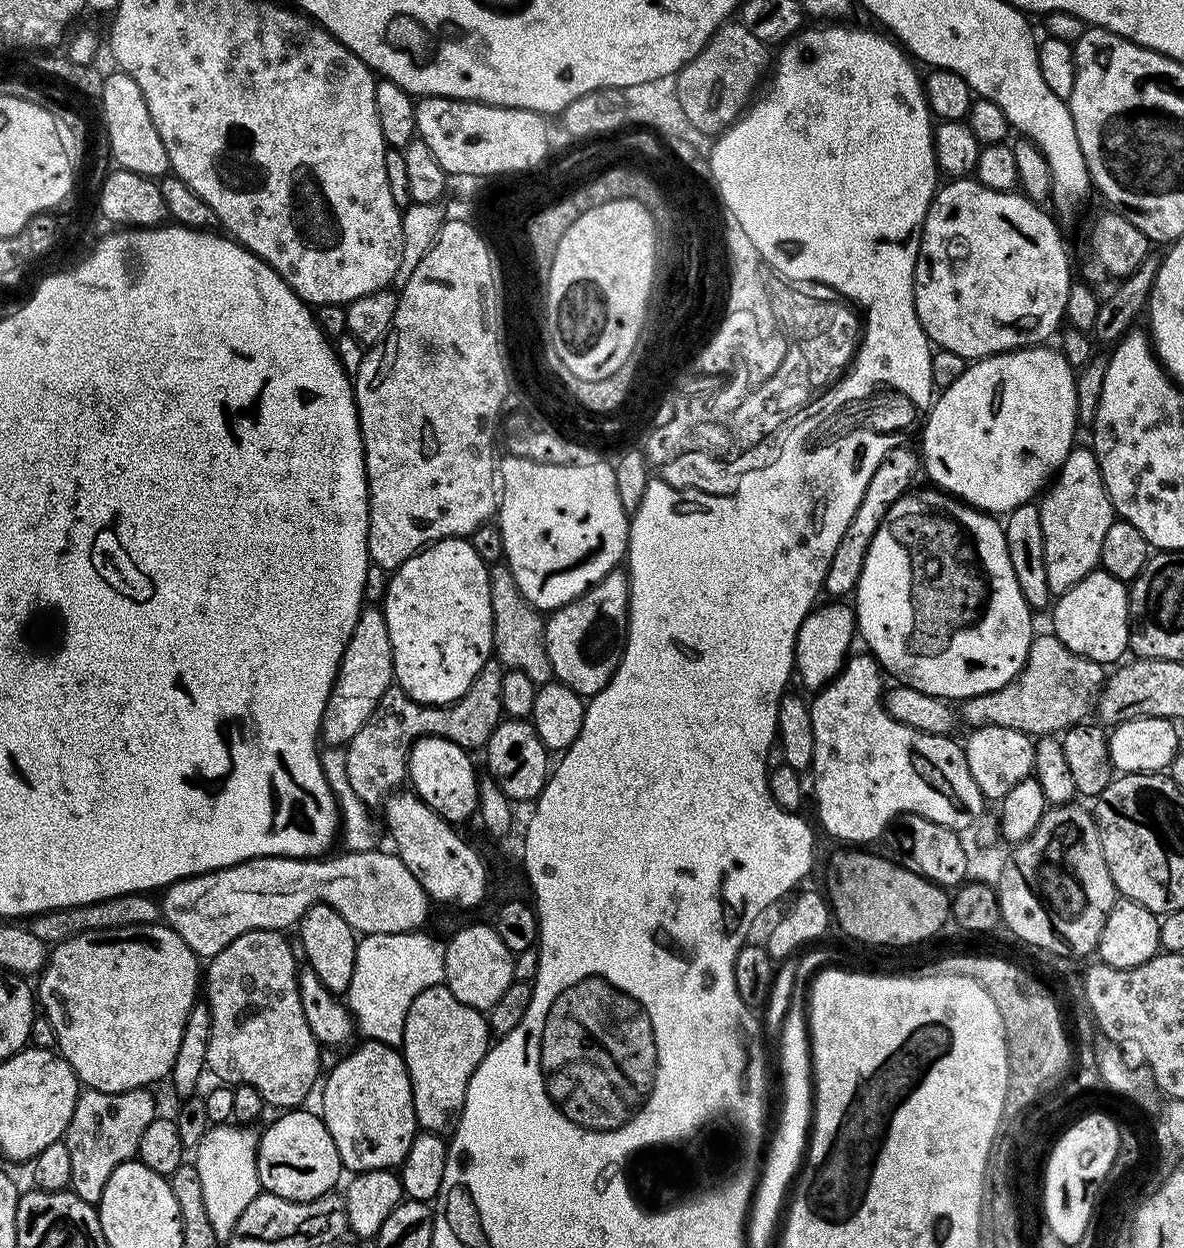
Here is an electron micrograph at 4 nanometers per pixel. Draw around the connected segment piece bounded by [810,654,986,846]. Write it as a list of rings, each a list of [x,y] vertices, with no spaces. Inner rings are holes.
[[[863,654],[864,656],[849,655],[844,662],[844,667],[835,678],[825,687],[815,693],[816,697],[811,697],[810,707],[812,710],[812,725],[814,726],[814,758],[810,775],[812,775],[812,792],[816,795],[816,812],[820,815],[820,824],[832,836],[837,836],[840,840],[849,840],[852,846],[868,846],[871,840],[876,840],[880,835],[889,831],[890,825],[895,821],[897,816],[921,816],[930,818],[930,822],[938,822],[942,826],[953,830],[968,828],[977,823],[984,815],[986,801],[982,790],[978,790],[978,782],[974,782],[974,774],[970,774],[970,766],[966,766],[964,749],[959,743],[955,744],[955,739],[946,736],[935,736],[914,730],[902,722],[898,722],[884,709],[884,694],[886,684],[880,681],[882,669],[876,662],[875,656]]]

